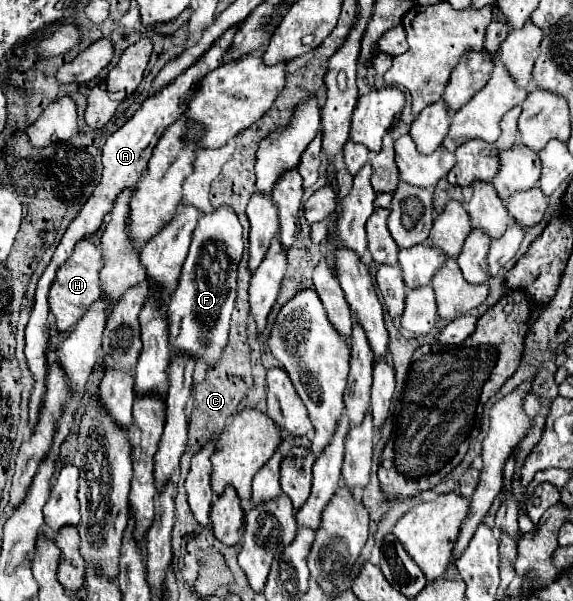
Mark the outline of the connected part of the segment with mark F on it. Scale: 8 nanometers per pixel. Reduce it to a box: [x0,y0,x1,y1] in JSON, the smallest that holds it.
[166,205,242,363]

